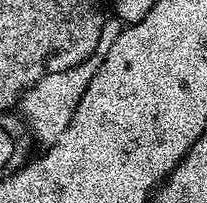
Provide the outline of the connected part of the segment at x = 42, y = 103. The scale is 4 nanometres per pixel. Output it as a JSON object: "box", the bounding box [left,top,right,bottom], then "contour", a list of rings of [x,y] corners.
{"box":[20,25,118,145],"contour":[[[106,25],[100,33],[95,51],[86,60],[80,61],[79,64],[73,65],[64,72],[48,73],[43,79],[36,81],[36,85],[32,85],[22,94],[20,115],[29,134],[37,142],[39,139],[42,145],[55,143],[60,137],[60,133],[64,133],[64,129],[68,129],[68,125],[76,113],[76,105],[80,105],[80,97],[84,97],[84,89],[88,89],[88,81],[92,81],[96,69],[100,69],[100,61],[108,53],[108,49],[112,49],[112,41],[116,41],[118,33],[117,26]]]}

